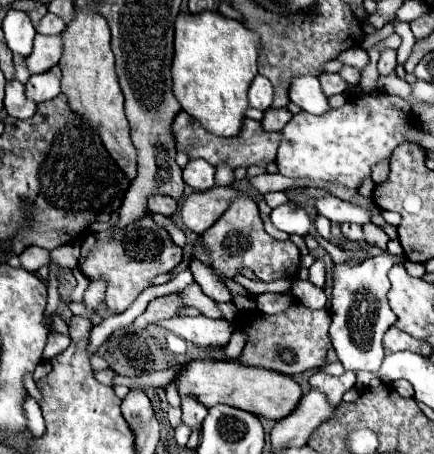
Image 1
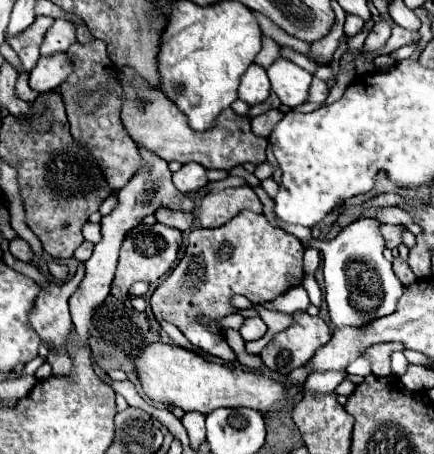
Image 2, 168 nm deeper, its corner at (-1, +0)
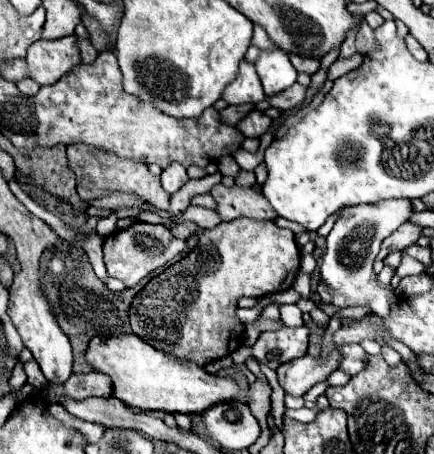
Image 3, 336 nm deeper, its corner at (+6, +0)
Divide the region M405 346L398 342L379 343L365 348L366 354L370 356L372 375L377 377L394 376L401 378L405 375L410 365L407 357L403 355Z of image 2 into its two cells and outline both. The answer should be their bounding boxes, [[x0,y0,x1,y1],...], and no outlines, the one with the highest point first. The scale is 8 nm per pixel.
[[365,342,405,377],[391,351,409,378]]

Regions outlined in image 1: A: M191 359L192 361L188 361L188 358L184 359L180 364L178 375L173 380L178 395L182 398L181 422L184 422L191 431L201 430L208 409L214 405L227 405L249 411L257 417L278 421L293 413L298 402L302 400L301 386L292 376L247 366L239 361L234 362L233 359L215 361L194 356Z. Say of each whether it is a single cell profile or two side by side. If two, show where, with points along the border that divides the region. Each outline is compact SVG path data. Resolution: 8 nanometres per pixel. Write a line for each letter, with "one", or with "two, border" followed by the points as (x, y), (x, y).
A: two, border (182, 398), (184, 396), (194, 396), (207, 409)

